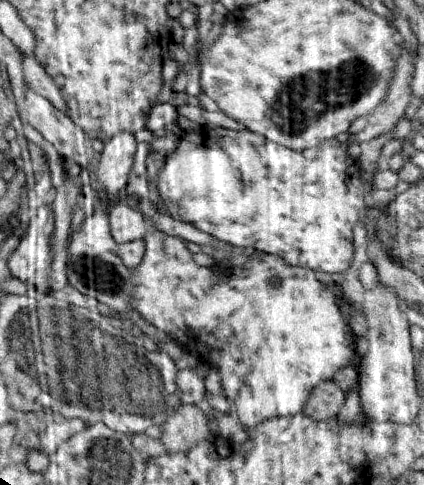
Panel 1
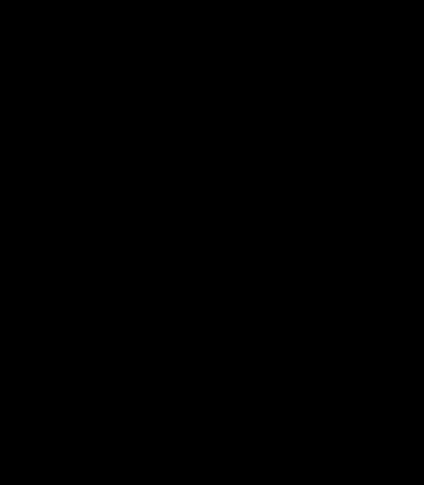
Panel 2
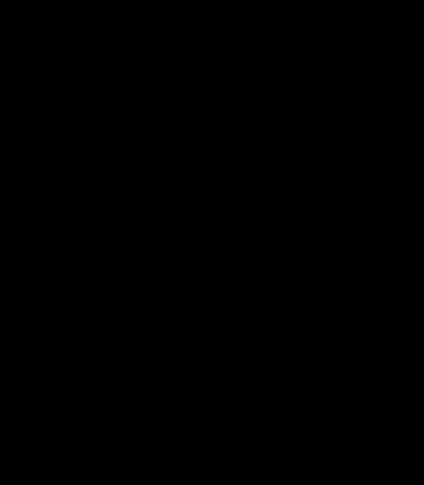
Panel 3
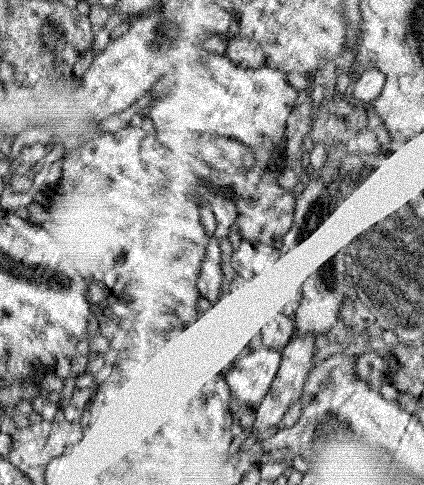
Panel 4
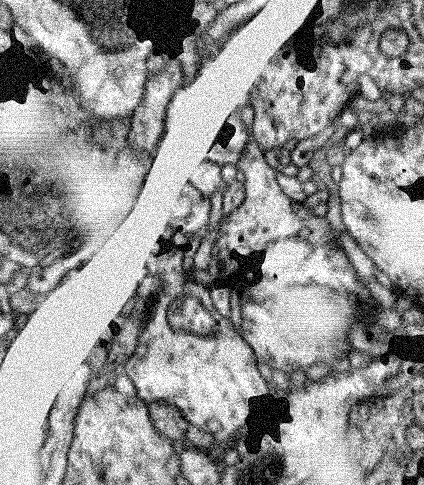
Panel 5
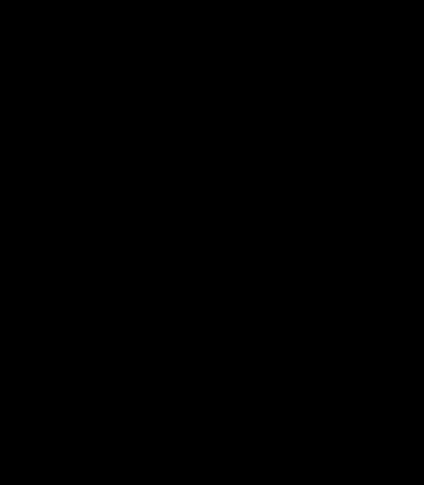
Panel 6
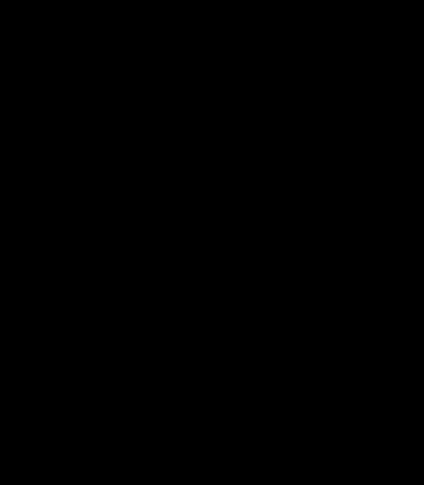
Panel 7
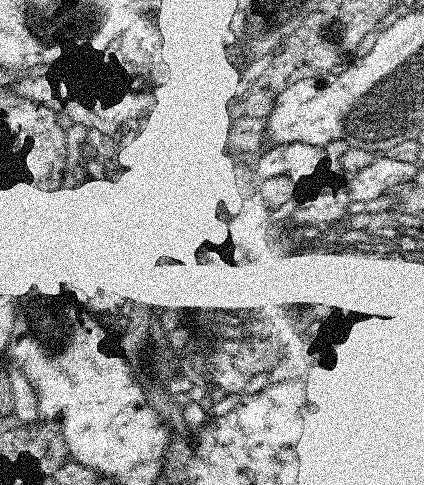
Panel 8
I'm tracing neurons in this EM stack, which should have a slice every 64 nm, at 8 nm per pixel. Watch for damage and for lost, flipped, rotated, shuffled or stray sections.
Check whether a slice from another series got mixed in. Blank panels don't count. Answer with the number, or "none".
none

